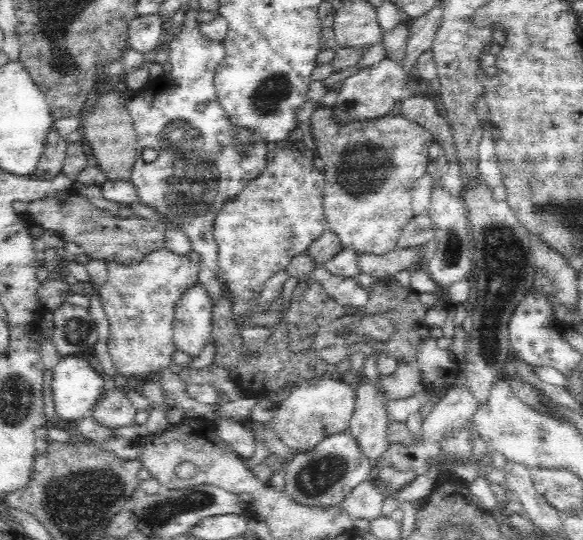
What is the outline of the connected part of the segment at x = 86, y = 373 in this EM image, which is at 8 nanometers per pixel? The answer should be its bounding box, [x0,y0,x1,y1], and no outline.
[53,356,104,421]

